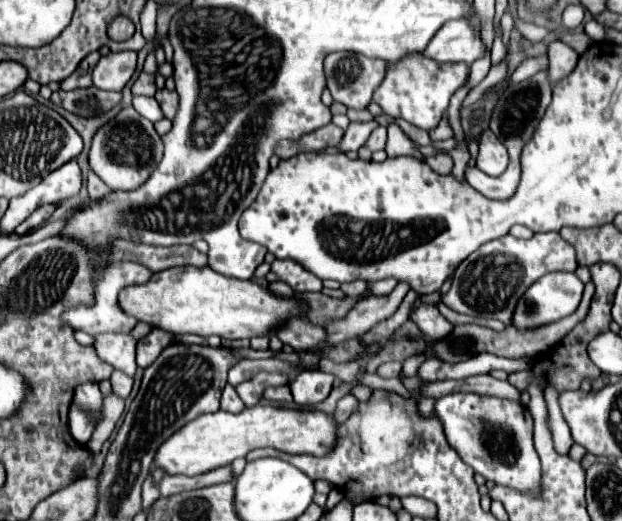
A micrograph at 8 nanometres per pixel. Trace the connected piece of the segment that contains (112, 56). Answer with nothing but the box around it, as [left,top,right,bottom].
[94,52,136,90]

